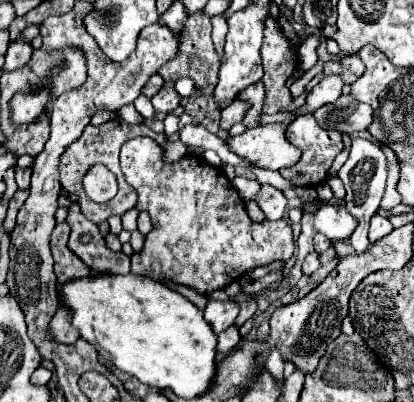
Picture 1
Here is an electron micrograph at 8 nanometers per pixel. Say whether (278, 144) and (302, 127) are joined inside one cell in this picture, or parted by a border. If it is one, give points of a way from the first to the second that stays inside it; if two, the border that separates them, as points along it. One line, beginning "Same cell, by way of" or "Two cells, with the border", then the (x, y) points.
Two cells, with the border (278, 171), (292, 166), (301, 157), (299, 148), (287, 140), (285, 130), (289, 122)

